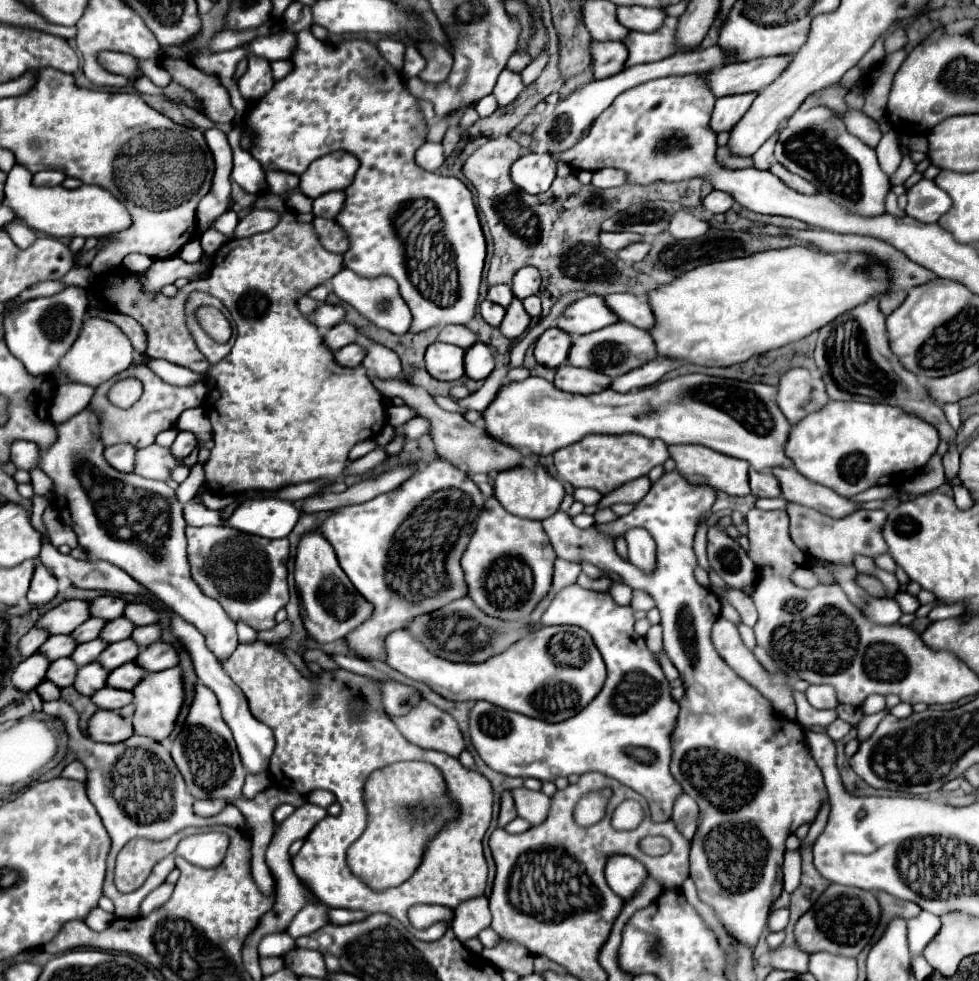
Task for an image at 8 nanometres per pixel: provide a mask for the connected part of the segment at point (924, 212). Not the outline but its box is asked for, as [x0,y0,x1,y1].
[905,180,951,222]

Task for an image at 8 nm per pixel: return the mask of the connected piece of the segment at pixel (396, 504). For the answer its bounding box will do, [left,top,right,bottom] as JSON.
[319,458,485,662]

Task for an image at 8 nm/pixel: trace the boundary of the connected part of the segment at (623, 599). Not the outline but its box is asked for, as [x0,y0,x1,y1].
[609,584,631,606]

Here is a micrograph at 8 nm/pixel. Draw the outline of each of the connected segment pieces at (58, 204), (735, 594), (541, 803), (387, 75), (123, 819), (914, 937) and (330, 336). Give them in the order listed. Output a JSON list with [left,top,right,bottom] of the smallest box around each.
[[5,166,131,238],[713,588,757,626],[511,788,551,826],[245,30,485,332],[43,702,245,918],[907,910,941,956],[325,322,359,352]]

